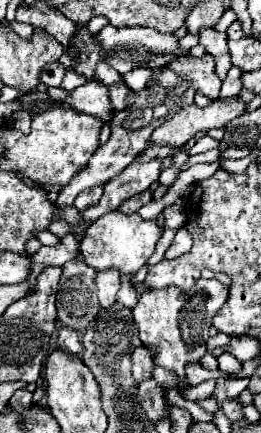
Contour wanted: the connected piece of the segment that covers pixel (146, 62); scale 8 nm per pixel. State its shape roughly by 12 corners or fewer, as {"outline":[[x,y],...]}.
{"outline":[[78,26],[66,52],[92,80],[100,58],[120,74],[186,54],[154,28]]}

